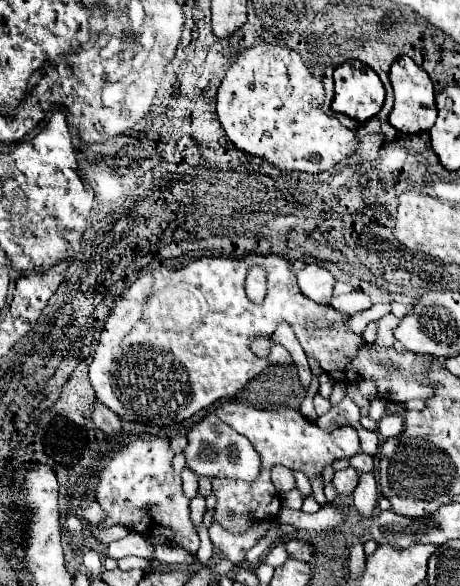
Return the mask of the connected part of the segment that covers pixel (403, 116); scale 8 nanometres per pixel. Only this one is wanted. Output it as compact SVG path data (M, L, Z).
M398 58L398 62L394 62L394 66L390 68L390 82L394 88L394 96L396 96L394 108L390 112L390 124L404 134L428 132L436 122L434 86L432 86L432 80L428 78L428 74L418 64L414 64L414 60Z

